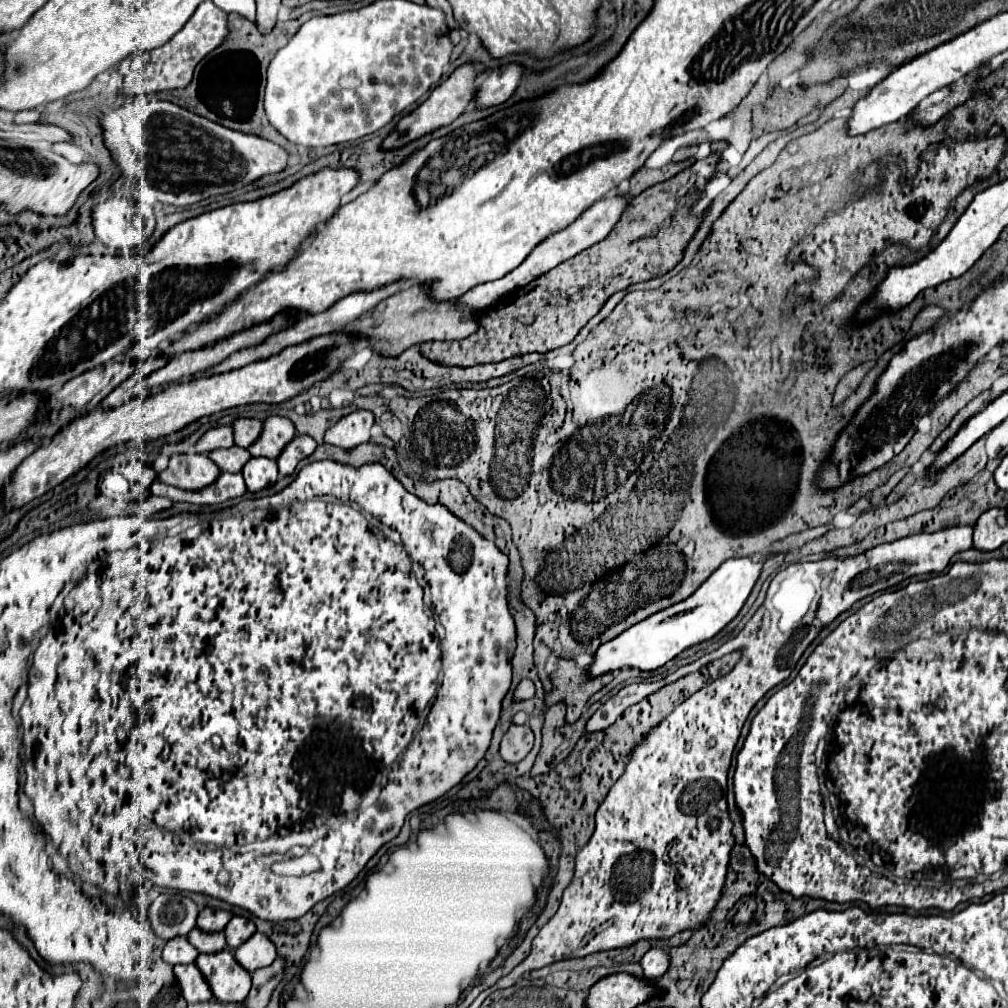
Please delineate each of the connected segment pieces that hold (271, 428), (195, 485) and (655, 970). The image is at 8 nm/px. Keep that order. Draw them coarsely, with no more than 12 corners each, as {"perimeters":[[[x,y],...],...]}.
{"perimeters":[[[269,417],[249,447],[253,457],[277,459],[295,437],[287,417]],[[173,455],[157,479],[199,491],[219,467],[207,455]],[[649,949],[641,965],[645,979],[659,979],[669,967],[665,949]]]}

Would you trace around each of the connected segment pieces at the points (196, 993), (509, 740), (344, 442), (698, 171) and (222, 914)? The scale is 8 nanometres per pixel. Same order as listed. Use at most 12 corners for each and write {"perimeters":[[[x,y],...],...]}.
{"perimeters":[[[175,965],[187,1003],[213,997],[207,981],[193,965]],[[511,725],[501,741],[501,759],[519,763],[533,747],[529,725]],[[353,411],[325,433],[341,449],[369,441],[371,411]],[[709,155],[631,197],[607,239],[423,343],[451,367],[571,343],[615,291],[679,263]],[[205,907],[197,927],[205,933],[223,931],[233,915]]]}

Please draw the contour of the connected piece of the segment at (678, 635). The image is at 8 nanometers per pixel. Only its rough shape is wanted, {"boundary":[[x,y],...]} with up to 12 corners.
{"boundary":[[767,557],[729,559],[689,599],[603,643],[589,677],[653,671],[717,635]]}

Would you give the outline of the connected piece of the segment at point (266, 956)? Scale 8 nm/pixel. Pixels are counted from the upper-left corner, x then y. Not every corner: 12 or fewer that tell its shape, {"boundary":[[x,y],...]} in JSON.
{"boundary":[[255,933],[233,957],[249,973],[269,967],[277,949]]}

